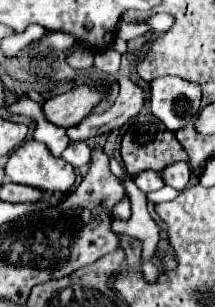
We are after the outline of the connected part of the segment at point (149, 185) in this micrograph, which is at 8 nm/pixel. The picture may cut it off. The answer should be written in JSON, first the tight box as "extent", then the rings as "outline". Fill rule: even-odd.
{"extent":[135,169,165,193],"outline":[[[147,169],[147,171],[139,173],[139,175],[135,177],[135,183],[137,183],[137,187],[139,187],[141,191],[145,191],[145,193],[157,191],[157,189],[161,189],[161,187],[165,185],[165,183],[163,183],[163,179],[161,179],[161,173],[151,171],[151,169]]]}

